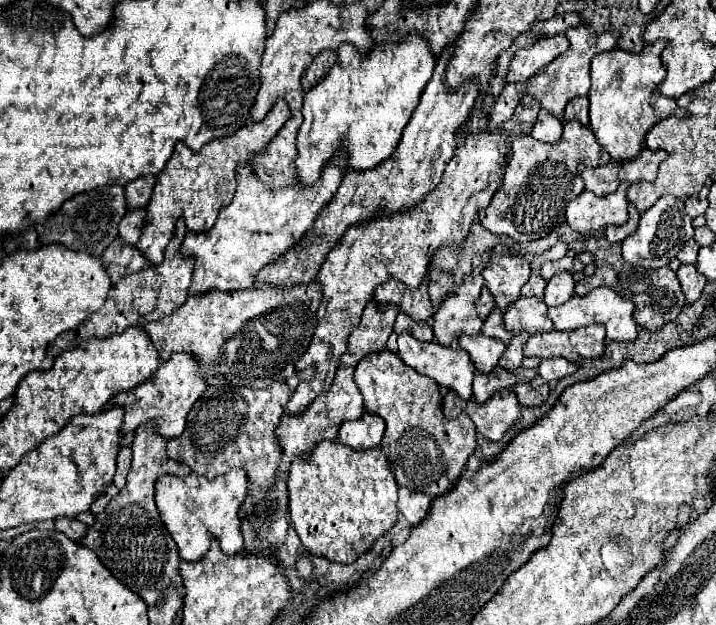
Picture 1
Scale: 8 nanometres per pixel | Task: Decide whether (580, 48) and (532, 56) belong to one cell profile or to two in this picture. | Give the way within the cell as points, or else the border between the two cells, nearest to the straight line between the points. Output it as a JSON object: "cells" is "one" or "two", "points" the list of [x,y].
{"cells":"two","points":[[527,83],[543,67],[546,67],[551,61],[554,61],[559,55],[567,51],[570,41],[567,39],[565,32]]}

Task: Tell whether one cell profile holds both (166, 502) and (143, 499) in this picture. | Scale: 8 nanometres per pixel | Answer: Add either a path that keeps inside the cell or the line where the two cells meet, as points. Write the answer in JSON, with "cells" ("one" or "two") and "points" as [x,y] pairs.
{"cells":"two","points":[[167,530],[159,517],[159,511],[157,511],[157,506],[155,505],[154,488],[155,483],[163,475],[171,475]]}

